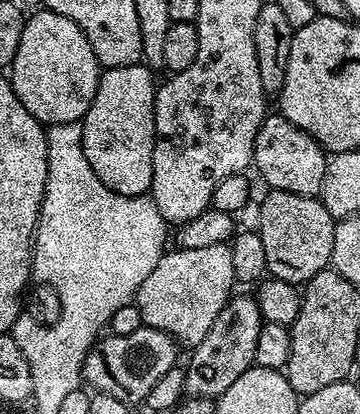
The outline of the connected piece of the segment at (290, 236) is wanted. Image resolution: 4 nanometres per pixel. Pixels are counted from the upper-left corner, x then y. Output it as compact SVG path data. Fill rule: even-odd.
M270 189L269 195L261 202L261 227L259 233L267 255L267 271L279 281L304 284L320 270L326 269L333 260L335 244L335 219L317 196L299 196L295 192Z

